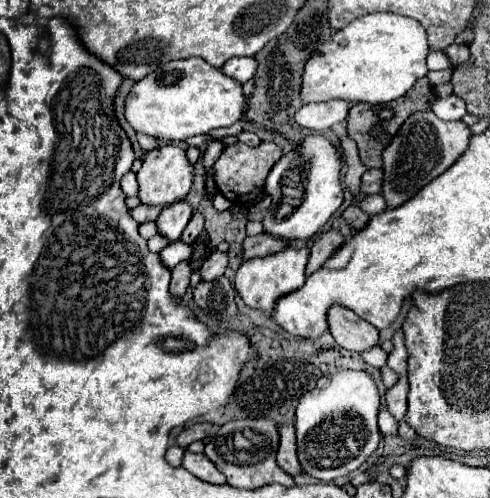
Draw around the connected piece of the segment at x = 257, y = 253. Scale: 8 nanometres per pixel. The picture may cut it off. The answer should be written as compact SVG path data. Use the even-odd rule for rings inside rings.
M258 234L258 236L248 236L244 240L242 256L244 256L244 262L246 262L246 260L252 260L252 258L264 258L268 254L276 254L284 248L286 248L286 244L280 244L278 240L272 240L272 236Z

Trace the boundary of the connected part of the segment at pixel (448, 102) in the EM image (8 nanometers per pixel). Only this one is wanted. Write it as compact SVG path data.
M452 94L452 96L436 100L436 104L432 106L432 112L440 120L462 120L462 116L466 114L466 104Z

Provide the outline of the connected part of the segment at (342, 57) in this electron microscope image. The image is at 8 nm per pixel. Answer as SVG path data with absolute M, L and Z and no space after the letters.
M366 14L358 20L352 20L344 28L336 30L326 42L318 44L316 52L308 58L302 72L302 86L300 86L300 100L304 104L312 102L328 102L334 98L346 102L368 102L368 104L382 104L404 96L418 78L428 74L426 68L428 56L428 42L426 32L418 20L400 14Z

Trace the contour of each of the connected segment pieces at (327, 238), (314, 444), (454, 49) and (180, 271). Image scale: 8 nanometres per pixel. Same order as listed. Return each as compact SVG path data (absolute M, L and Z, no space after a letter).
M328 230L324 232L314 244L312 244L312 250L310 250L310 258L308 258L308 264L306 264L306 276L314 274L316 270L322 268L322 264L336 252L336 248L342 246L342 236L338 230Z
M344 370L322 376L316 388L296 406L298 462L302 470L324 482L332 482L358 470L358 466L376 450L380 440L378 408L380 396L370 374Z
M458 44L448 46L444 52L448 54L448 58L452 60L452 64L454 64L454 66L456 66L456 64L466 62L466 60L468 60L468 56L470 56L470 48L468 48L468 46L458 46Z
M182 262L172 270L172 280L170 280L170 294L172 296L182 298L186 294L188 282L190 282L190 274L192 274L192 268L190 268L188 262Z

